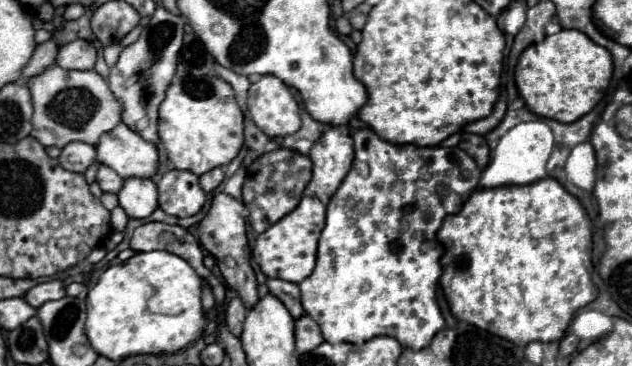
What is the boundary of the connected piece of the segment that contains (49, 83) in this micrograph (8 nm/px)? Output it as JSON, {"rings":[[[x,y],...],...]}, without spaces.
{"rings":[[[57,65],[49,67],[45,73],[31,77],[27,87],[33,95],[33,131],[31,135],[41,145],[65,147],[71,141],[83,141],[97,145],[99,137],[121,123],[121,107],[113,97],[107,81],[95,71],[67,71]]]}

